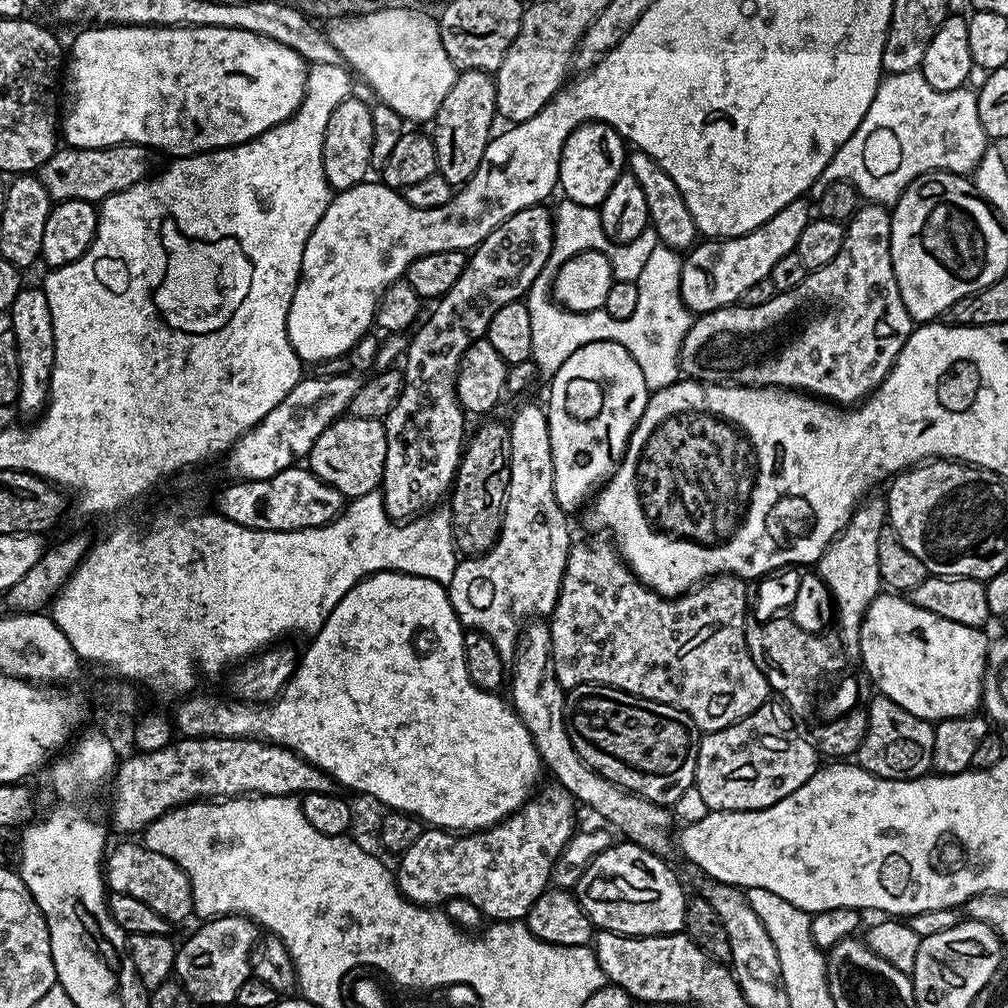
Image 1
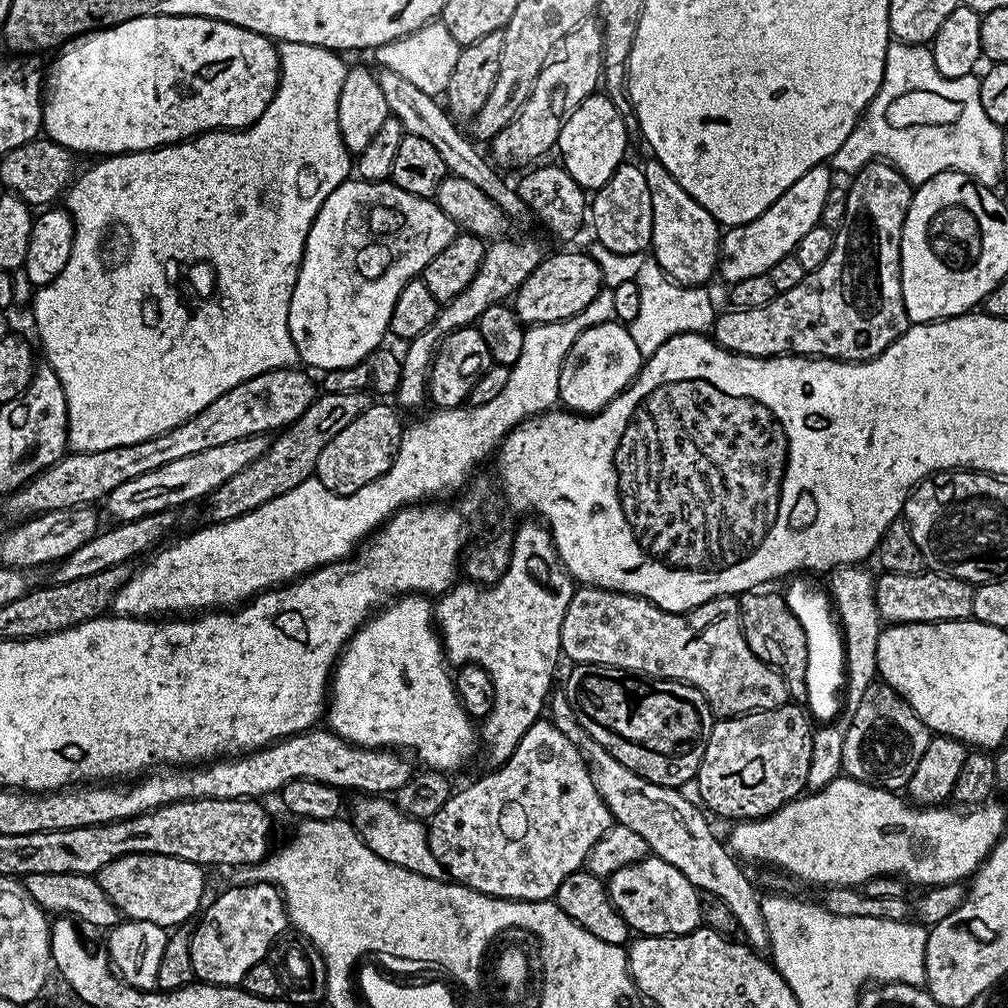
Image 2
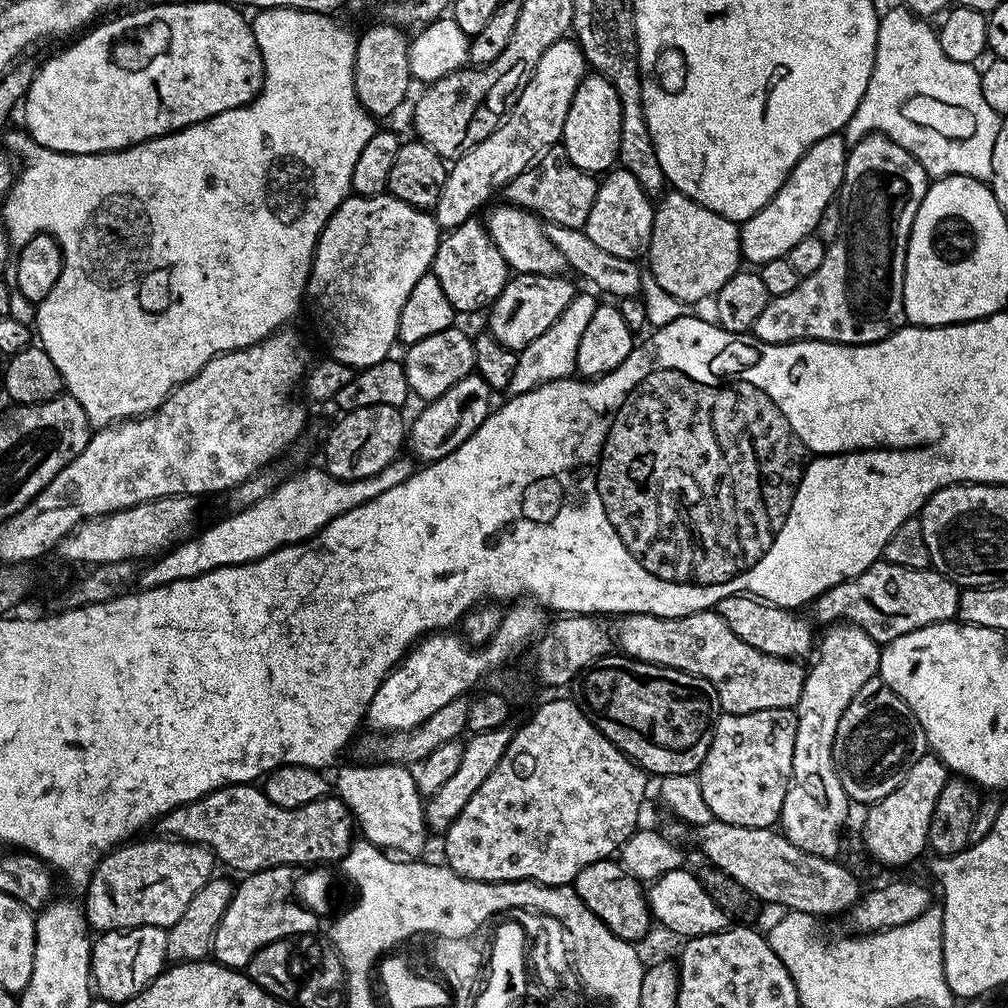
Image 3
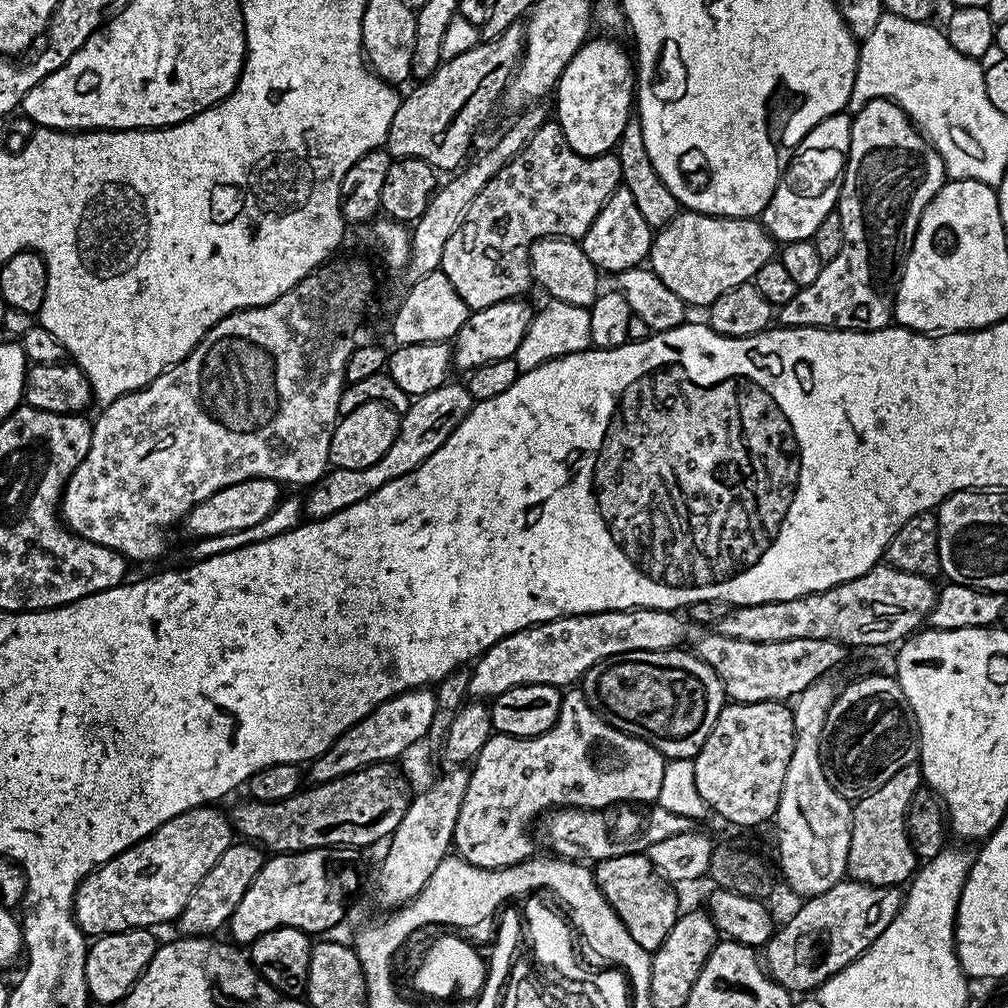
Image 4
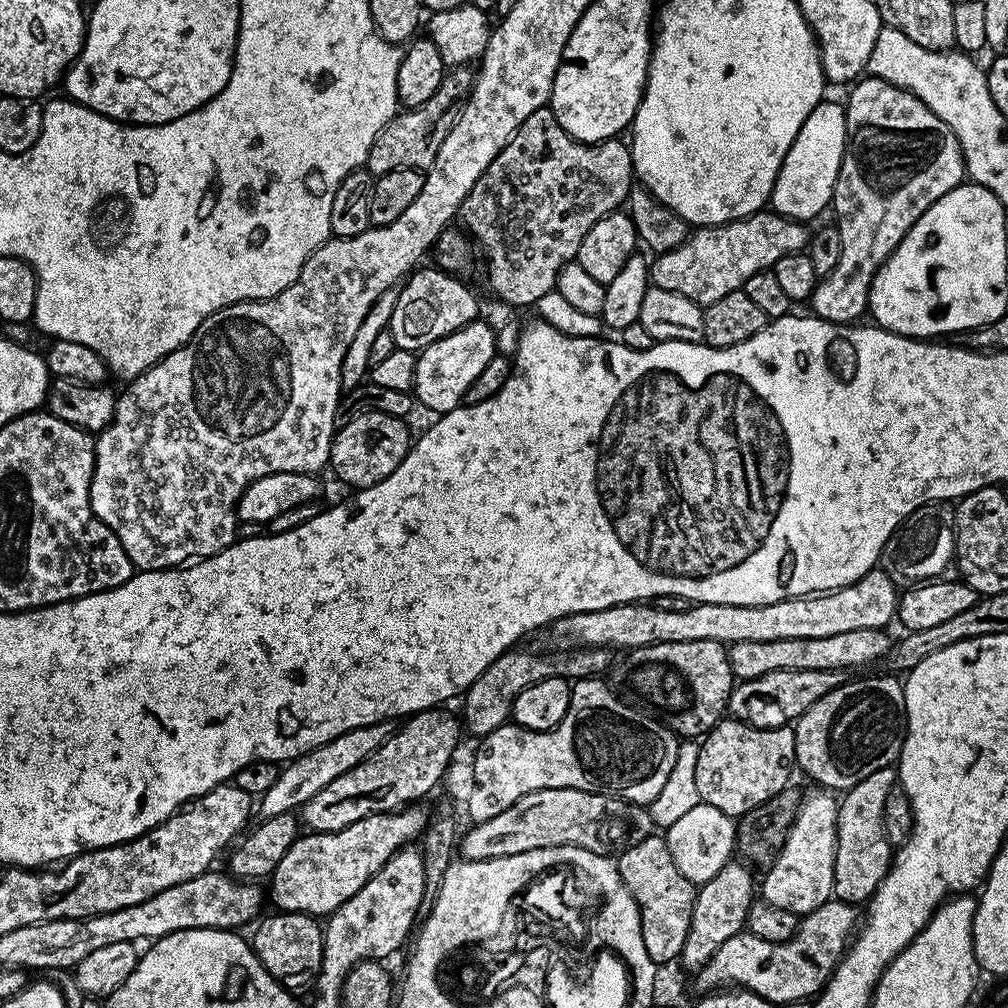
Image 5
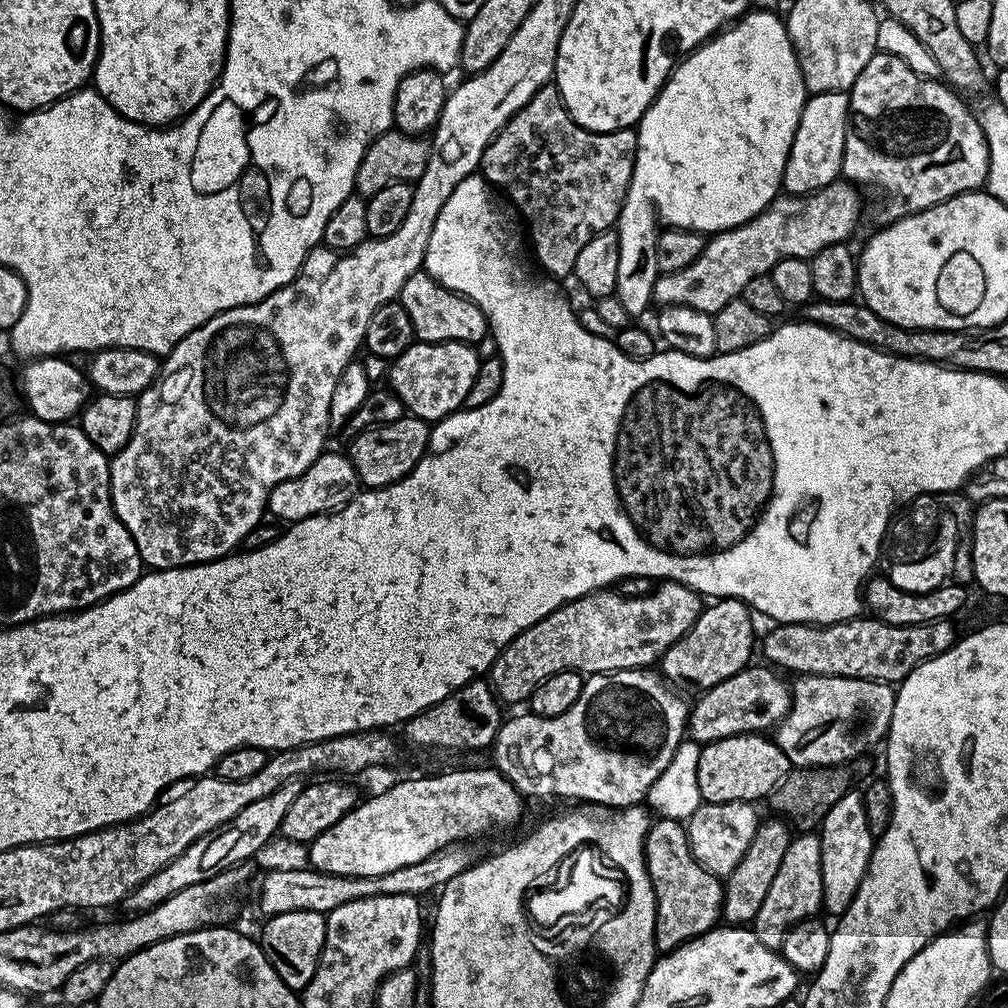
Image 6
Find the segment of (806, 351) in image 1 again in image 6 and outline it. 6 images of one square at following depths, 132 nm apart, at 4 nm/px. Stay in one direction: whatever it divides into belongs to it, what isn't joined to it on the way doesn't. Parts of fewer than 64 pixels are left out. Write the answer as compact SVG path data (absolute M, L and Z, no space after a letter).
M877 50L866 62L866 67L862 69L862 74L858 74L856 81L852 83L850 95L848 97L848 111L850 119L848 122L848 133L844 139L844 157L840 171L843 179L859 186L861 189L873 188L876 192L884 195L884 204L876 204L872 208L872 216L877 220L877 225L883 226L892 223L893 220L900 220L904 216L909 216L911 212L921 212L935 204L941 204L943 200L949 200L955 196L960 196L963 192L974 192L983 189L988 183L988 143L984 137L984 131L980 125L977 113L971 112L964 105L965 97L955 88L936 78L925 78L919 76L902 58L898 58L889 52Z

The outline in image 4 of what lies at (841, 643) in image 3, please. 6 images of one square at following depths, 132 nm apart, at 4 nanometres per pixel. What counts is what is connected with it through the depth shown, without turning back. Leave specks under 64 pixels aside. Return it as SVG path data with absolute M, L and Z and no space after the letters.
M828 678L815 680L795 697L791 705L796 727L794 754L790 754L790 766L786 766L786 782L782 786L780 805L774 817L783 883L803 898L820 895L844 880L850 854L852 804L838 794L834 786L830 786L820 757L826 714L836 701L838 691L837 685L832 685L830 681Z

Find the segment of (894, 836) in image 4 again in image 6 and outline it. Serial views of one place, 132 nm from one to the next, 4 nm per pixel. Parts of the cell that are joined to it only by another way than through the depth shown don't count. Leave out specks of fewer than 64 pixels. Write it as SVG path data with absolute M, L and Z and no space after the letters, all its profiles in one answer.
M859 791L846 794L841 798L830 814L824 816L818 829L820 849L822 850L822 908L832 918L839 918L854 902L854 894L858 894L858 886L862 886L862 878L870 866L874 837L870 834L870 826L866 822L864 797Z

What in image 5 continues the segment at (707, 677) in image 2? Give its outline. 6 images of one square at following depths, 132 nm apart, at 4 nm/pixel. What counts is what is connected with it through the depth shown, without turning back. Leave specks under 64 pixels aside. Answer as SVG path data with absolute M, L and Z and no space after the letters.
M883 628L874 630L849 630L847 634L833 634L830 638L782 638L778 642L738 642L728 648L728 661L732 667L733 677L737 681L749 680L750 678L762 678L762 674L770 674L774 670L853 670L852 668L864 668L867 664L883 661L884 657L892 650L894 643L893 637L888 637L889 633Z

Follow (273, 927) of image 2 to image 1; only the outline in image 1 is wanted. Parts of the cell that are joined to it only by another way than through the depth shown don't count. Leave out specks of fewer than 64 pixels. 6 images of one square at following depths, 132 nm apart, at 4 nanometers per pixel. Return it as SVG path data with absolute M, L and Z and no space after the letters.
M217 916L201 924L204 925L176 949L175 979L197 1005L235 1005L238 986L252 975L250 954L258 942L257 925L246 916Z

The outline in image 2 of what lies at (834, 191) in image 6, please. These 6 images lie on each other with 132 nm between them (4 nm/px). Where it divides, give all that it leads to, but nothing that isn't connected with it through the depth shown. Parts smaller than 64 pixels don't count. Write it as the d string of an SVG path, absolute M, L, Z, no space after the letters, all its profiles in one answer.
M648 158L642 164L646 174L646 186L650 189L650 206L654 206L654 230L652 231L651 259L667 274L668 279L681 286L704 286L718 272L720 258L721 225L658 162Z

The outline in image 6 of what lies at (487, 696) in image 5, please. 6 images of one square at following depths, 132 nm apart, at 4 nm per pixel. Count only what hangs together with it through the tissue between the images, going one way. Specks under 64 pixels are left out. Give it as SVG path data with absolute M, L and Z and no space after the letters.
M660 582L653 592L645 596L619 596L616 590L591 592L582 598L563 604L534 626L522 630L512 639L490 669L490 687L501 705L521 704L527 701L535 688L546 678L559 672L595 674L598 672L621 672L627 668L647 669L655 665L664 651L678 638L682 638L694 626L702 611L702 597L692 588L671 582Z

